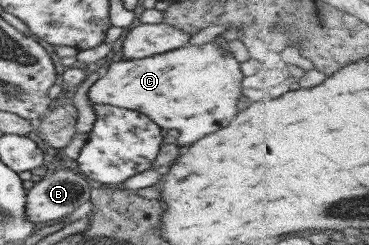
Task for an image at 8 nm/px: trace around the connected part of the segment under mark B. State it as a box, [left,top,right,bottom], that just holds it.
[25,166,90,224]

